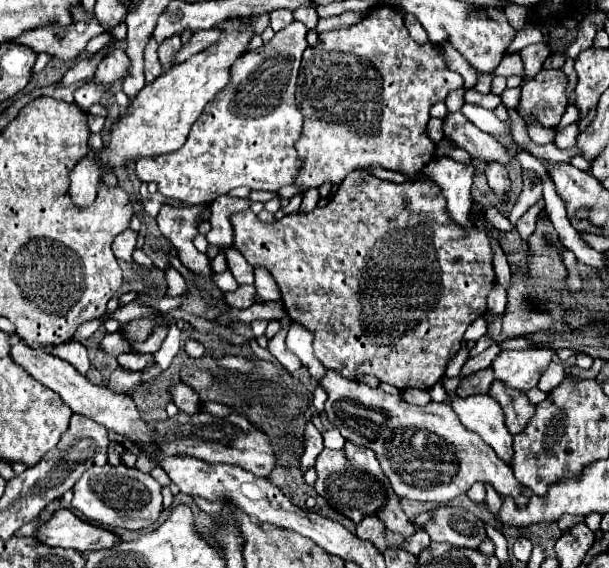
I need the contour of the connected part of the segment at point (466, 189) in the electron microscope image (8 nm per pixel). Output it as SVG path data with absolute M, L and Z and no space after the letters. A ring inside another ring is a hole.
M437 157L433 167L429 167L431 181L437 181L447 201L449 217L463 227L475 227L475 223L471 221L473 173L473 165L463 165L445 157Z

